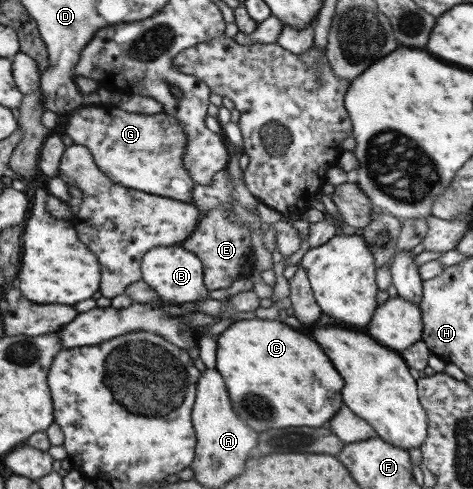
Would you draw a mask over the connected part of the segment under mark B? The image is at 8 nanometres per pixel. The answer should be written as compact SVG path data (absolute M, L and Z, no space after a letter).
M182 245L152 247L141 262L142 279L154 289L160 299L157 304L167 301L169 304L197 303L209 298L209 290L204 286L204 265L191 251Z

